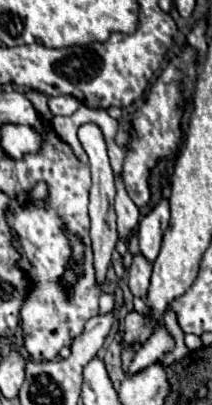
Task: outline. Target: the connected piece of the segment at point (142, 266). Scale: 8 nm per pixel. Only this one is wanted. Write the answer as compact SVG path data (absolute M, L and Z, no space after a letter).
M143 255L133 257L133 265L129 269L129 289L135 297L143 301L147 301L149 277L151 277L151 263Z

